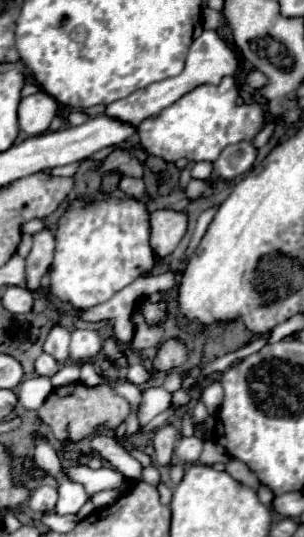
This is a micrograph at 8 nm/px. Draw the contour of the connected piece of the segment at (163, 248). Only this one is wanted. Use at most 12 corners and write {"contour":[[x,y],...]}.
{"contour":[[177,211],[149,215],[149,243],[167,257],[187,231],[187,217]]}

